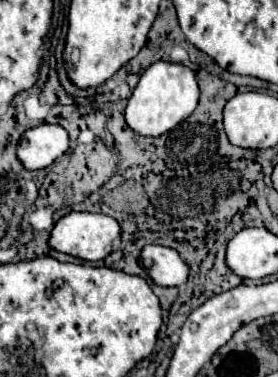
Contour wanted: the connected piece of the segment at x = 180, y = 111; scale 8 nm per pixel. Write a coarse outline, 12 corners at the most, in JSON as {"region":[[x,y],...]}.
{"region":[[150,65],[126,107],[132,131],[158,137],[198,105],[192,69]]}

